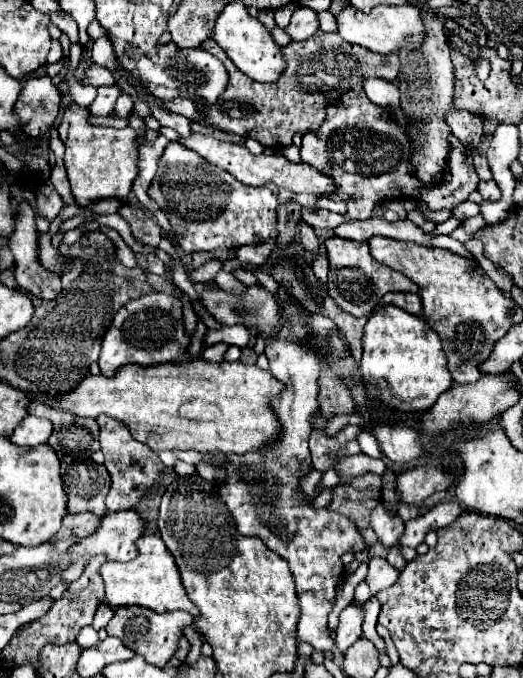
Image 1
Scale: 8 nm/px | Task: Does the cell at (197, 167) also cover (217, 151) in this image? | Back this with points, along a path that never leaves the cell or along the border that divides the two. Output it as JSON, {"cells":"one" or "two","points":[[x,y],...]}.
{"cells":"two","points":[[205,160],[208,160],[209,164],[217,166],[217,168],[226,170],[226,173],[232,174],[243,184],[260,186]]}

